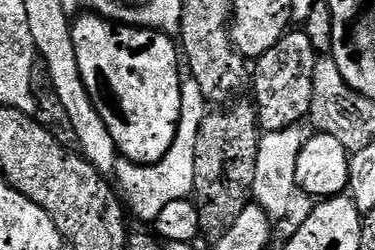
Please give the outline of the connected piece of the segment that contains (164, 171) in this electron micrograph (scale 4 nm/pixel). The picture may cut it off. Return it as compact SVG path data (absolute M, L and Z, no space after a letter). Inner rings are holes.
M191 78L186 79L181 86L181 117L177 127L177 137L171 146L171 150L167 150L167 154L157 164L142 166L140 164L126 163L116 173L115 180L118 180L116 180L116 183L119 185L120 195L126 201L128 201L127 199L130 200L127 208L132 215L134 212L141 220L155 222L159 218L161 211L167 207L167 202L184 200L193 192L193 183L195 182L195 138L199 134L199 126L203 122L205 115L207 115L207 101L203 90L199 90L199 82L195 82ZM149 188L157 188L157 192L149 192ZM149 200L157 200L157 204L149 204Z

